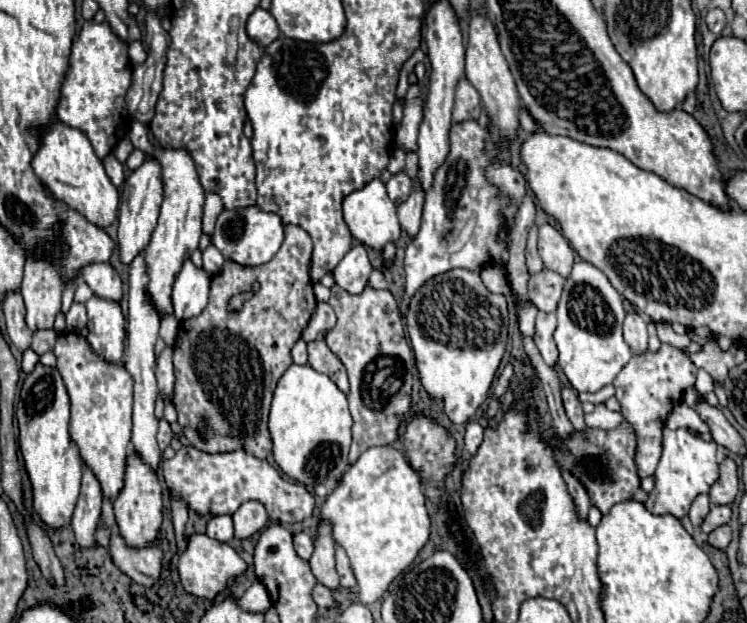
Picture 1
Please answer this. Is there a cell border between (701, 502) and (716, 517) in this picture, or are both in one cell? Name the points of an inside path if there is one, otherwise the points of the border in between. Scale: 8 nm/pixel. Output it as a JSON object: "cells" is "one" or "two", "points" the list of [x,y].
{"cells":"two","points":[[699,530],[702,525],[702,522],[706,519],[706,516],[710,511],[711,505]]}

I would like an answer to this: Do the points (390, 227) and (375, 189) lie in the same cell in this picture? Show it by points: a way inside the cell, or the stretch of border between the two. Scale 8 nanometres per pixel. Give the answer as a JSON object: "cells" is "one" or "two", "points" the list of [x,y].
{"cells":"one","points":[[377,208]]}

